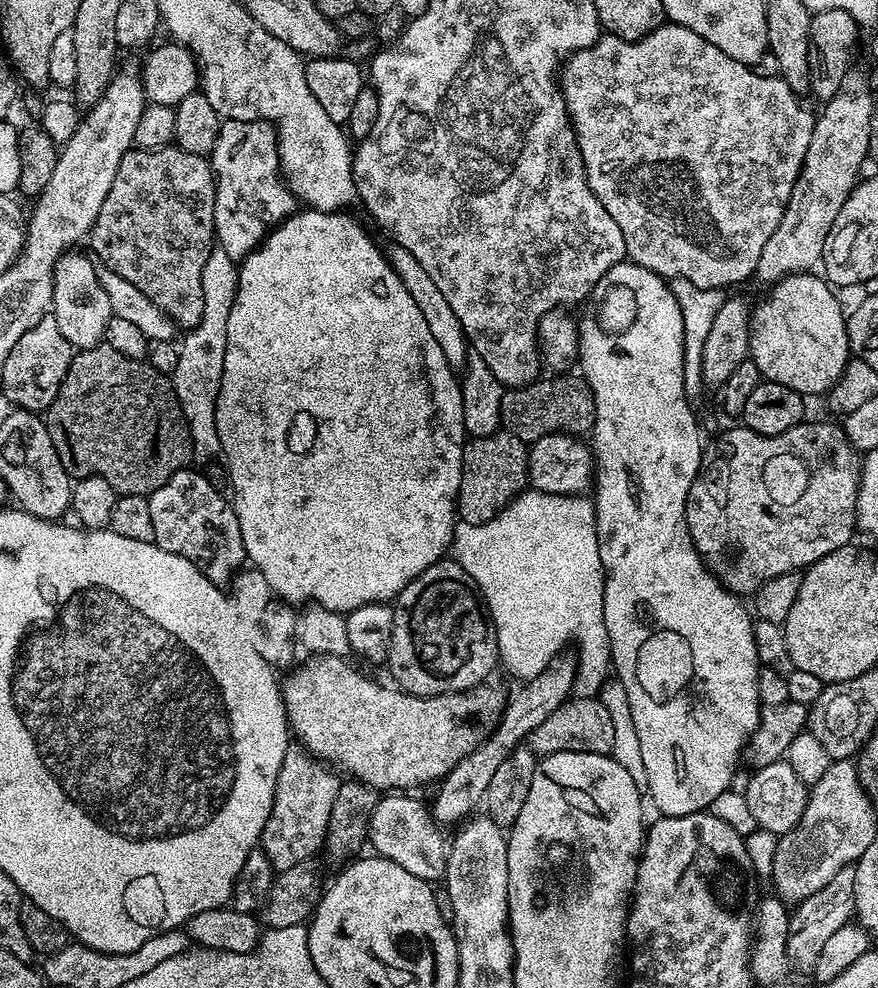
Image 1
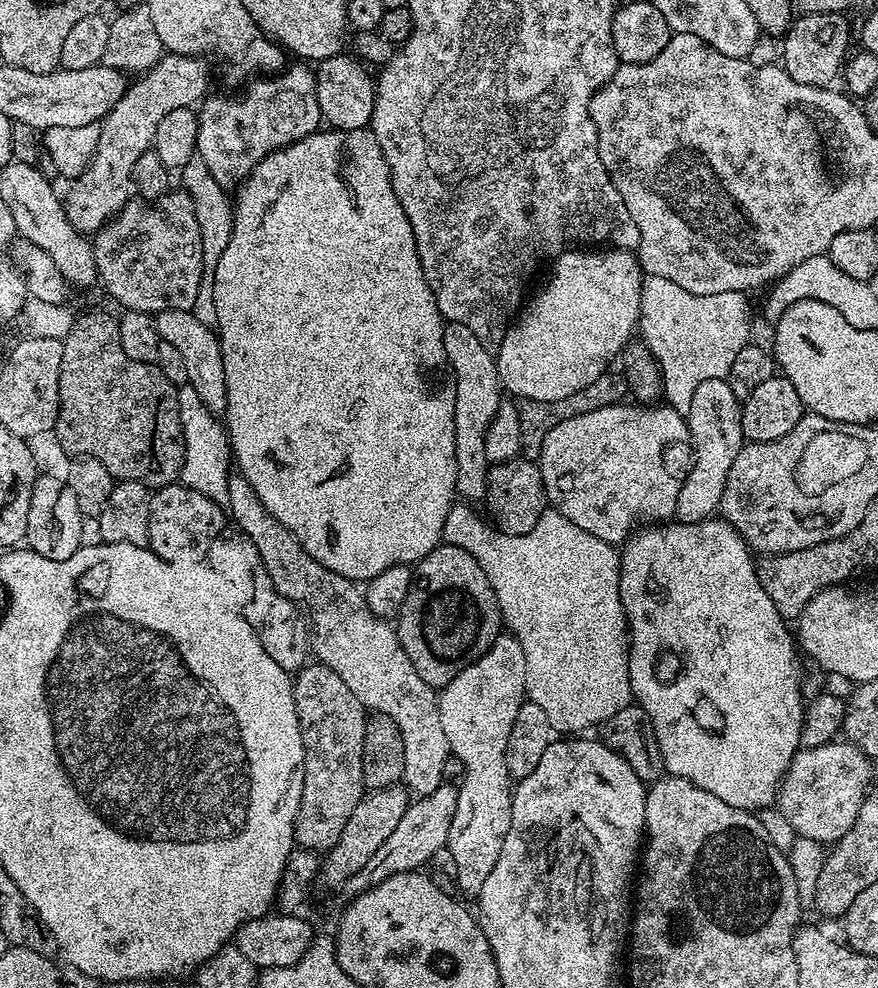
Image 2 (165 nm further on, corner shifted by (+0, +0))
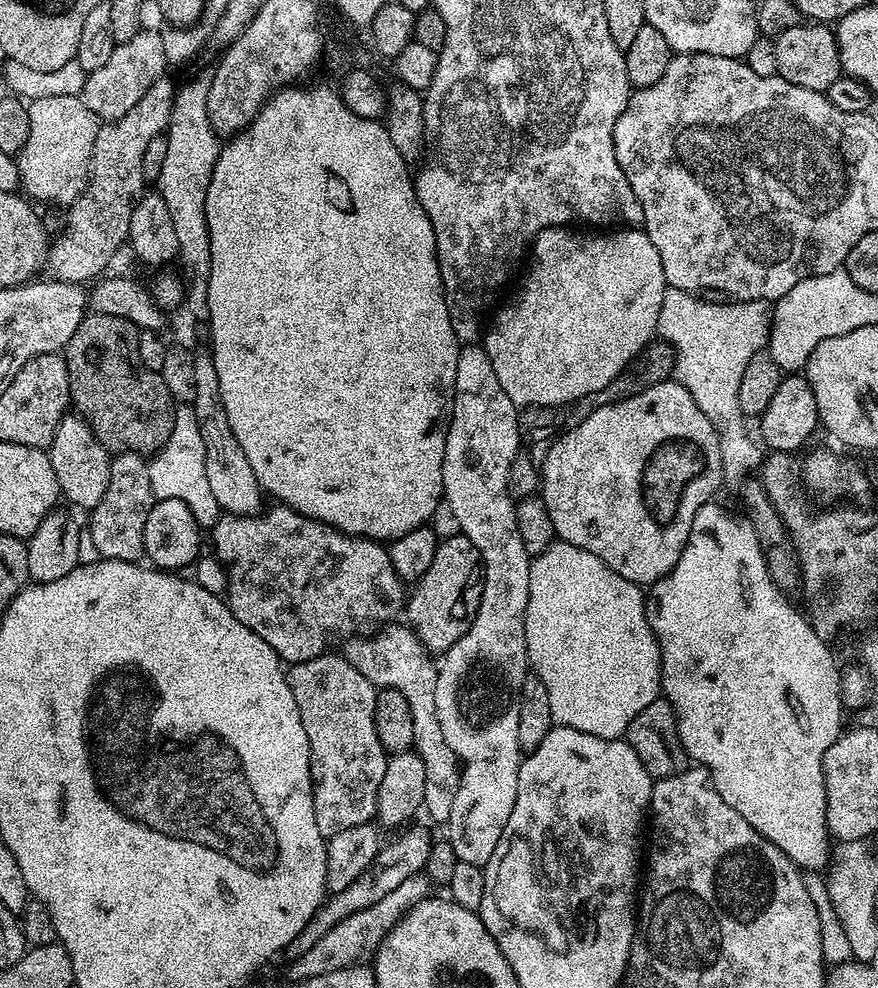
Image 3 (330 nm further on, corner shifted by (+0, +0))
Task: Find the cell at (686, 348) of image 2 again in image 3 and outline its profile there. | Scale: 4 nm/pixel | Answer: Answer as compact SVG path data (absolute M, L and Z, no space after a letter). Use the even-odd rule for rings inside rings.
M668 288L659 311L657 335L675 352L673 377L691 394L718 434L725 479L741 483L747 470L761 463L761 447L748 434L747 417L738 404L739 383L754 353L767 347L772 306L764 300L714 302L697 293Z

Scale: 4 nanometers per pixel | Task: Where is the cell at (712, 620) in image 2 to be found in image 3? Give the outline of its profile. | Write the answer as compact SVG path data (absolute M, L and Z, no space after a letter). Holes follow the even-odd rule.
M705 510L694 518L686 550L674 566L674 570L647 589L644 609L650 622L650 630L660 644L660 690L663 699L670 702L676 715L676 725L680 735L680 744L686 750L689 761L707 770L712 776L712 784L722 794L722 802L734 806L758 834L762 834L771 844L778 846L786 858L790 858L797 867L804 870L824 870L830 864L830 833L826 822L826 786L824 785L824 755L830 746L840 737L845 727L846 709L840 697L840 671L838 663L832 657L829 645L816 629L809 617L804 616L787 600L785 593L772 581L768 572L768 562L764 548L757 538L755 530L747 519L739 520L728 512Z

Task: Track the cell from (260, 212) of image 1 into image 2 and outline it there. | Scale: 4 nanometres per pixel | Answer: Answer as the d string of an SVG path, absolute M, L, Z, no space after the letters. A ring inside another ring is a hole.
M296 62L293 68L288 66L275 74L253 79L248 86L241 96L209 94L198 108L198 158L206 162L206 170L214 174L214 182L226 190L243 184L258 162L265 160L271 152L306 138L322 124L316 73L307 63Z

